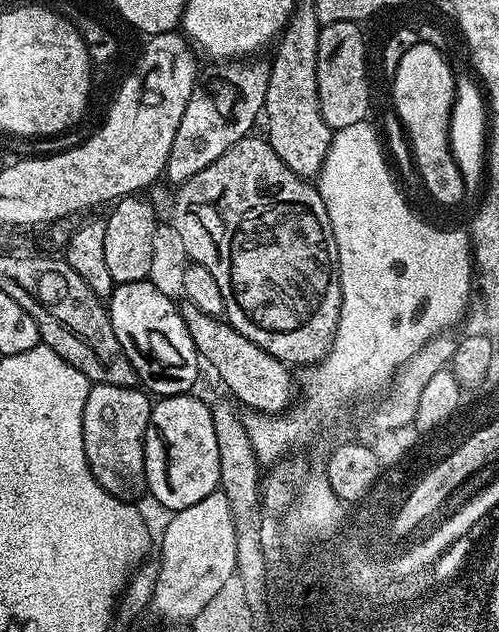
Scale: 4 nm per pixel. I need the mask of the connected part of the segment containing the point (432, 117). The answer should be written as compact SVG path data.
M421 42L407 50L392 71L392 103L396 106L396 115L400 118L405 133L408 134L408 143L412 146L412 159L416 162L416 171L420 174L420 179L424 182L429 197L444 207L452 207L455 203L465 201L466 194L462 173L459 172L458 165L455 164L455 158L451 153L450 137L448 136L452 103L455 101L456 95L454 67L453 64L450 65L444 60L444 56L446 55L443 50Z

